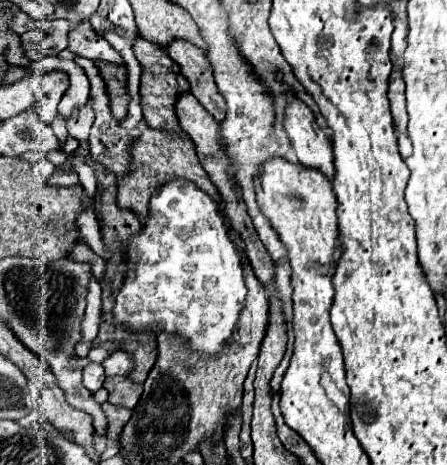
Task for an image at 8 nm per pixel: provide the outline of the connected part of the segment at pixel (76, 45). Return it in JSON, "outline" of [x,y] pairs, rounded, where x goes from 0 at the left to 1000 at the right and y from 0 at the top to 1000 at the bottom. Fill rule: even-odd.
{"outline":[[[188,43],[152,73],[152,108],[161,108],[174,120],[201,125],[201,129],[242,129],[255,138],[273,138],[268,116],[228,82],[219,77],[201,47]]]}

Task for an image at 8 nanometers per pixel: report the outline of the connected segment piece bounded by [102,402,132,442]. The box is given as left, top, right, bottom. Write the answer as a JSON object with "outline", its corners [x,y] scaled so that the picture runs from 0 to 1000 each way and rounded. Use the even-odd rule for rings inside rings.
{"outline":[[[246,865],[228,869],[228,882],[242,899],[242,916],[237,916],[237,942],[246,951],[260,951],[260,942],[268,938],[268,925],[277,916],[277,908],[286,908],[286,895],[295,895],[295,882],[273,877],[273,873],[251,873]]]}

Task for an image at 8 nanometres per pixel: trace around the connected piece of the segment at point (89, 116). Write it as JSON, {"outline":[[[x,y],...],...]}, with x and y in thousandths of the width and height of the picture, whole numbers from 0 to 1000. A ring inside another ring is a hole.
{"outline":[[[183,228],[179,245],[157,254],[148,265],[152,286],[161,284],[161,290],[174,301],[177,295],[197,295],[197,284],[201,284],[210,256],[213,245],[206,241],[206,232],[201,228]]]}

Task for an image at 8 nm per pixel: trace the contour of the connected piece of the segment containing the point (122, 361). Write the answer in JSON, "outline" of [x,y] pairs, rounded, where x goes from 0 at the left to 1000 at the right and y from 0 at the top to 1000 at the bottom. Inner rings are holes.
{"outline":[[[251,757],[233,778],[228,778],[233,796],[237,796],[237,809],[282,809],[295,791],[295,774],[282,757]]]}

